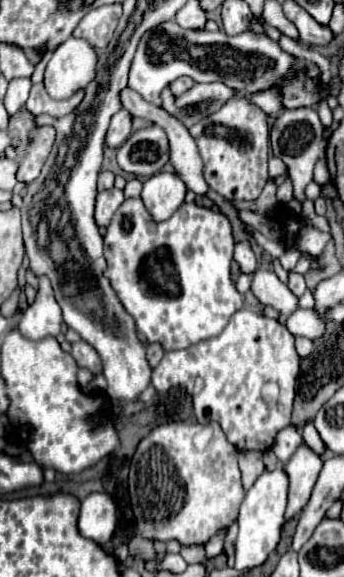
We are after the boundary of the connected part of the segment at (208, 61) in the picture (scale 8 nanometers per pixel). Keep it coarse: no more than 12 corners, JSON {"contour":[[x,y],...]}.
{"contour":[[182,29],[142,37],[128,85],[160,107],[182,75],[246,93],[282,83],[286,109],[320,95],[268,35]]}

